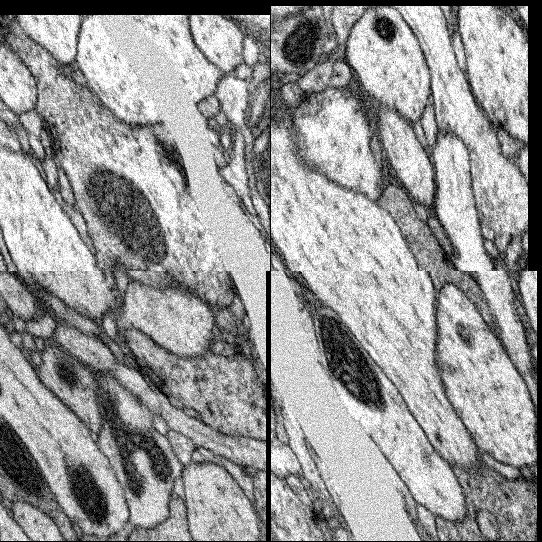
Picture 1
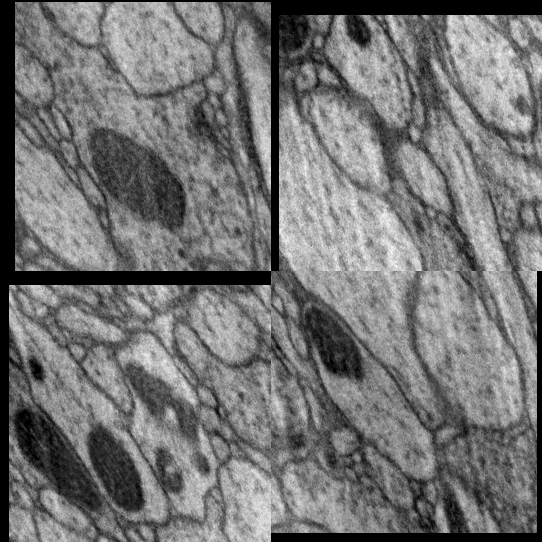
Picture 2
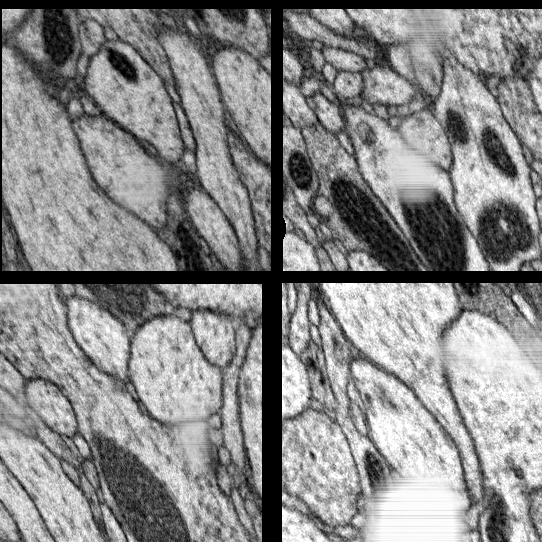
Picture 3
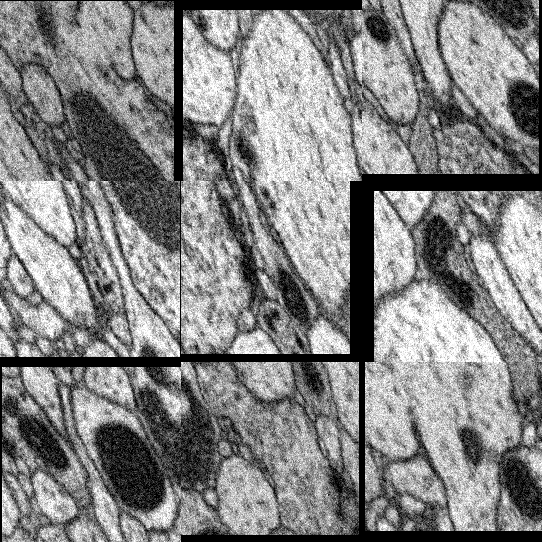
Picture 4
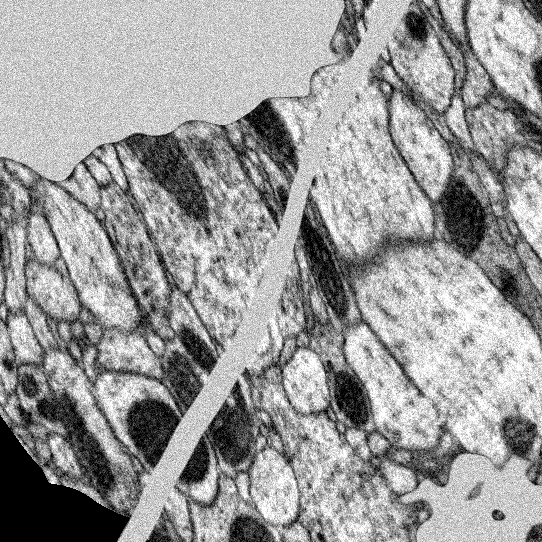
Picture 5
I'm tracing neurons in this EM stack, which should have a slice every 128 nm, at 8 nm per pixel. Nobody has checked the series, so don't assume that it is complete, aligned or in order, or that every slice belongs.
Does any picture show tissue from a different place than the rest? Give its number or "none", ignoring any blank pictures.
none

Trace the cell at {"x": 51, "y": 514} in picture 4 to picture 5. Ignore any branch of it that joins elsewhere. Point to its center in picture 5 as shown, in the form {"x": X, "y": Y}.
{"x": 66, "y": 460}

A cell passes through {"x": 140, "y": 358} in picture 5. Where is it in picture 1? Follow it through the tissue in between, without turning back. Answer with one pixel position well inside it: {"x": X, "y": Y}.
{"x": 76, "y": 383}

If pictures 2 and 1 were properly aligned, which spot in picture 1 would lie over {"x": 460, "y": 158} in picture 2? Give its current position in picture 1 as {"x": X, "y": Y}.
{"x": 460, "y": 162}

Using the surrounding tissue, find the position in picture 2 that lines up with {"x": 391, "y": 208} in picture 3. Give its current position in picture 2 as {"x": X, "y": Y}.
{"x": 79, "y": 444}

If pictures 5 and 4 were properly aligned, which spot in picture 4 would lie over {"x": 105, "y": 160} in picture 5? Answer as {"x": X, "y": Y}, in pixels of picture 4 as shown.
{"x": 91, "y": 198}

